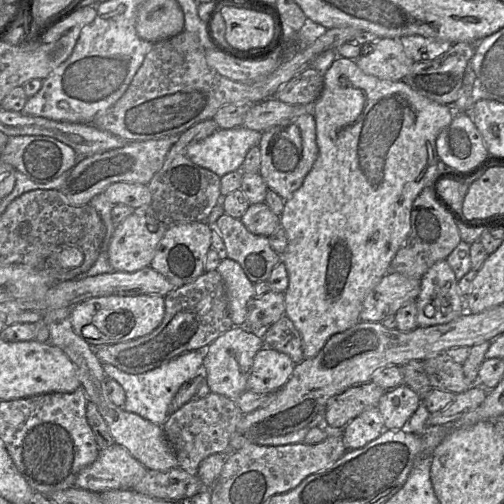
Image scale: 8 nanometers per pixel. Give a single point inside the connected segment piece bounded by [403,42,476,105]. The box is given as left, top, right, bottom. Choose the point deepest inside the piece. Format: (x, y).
(440, 79)

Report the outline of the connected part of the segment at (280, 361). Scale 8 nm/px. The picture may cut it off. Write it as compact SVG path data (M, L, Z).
M263 346L253 359L247 379L247 390L273 393L285 385L294 367L295 363L287 354Z

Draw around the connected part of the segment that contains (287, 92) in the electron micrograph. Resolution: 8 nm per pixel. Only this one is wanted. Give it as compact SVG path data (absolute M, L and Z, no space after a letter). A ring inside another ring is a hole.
M309 67L280 87L273 98L291 105L312 105L319 97L323 84L323 74Z

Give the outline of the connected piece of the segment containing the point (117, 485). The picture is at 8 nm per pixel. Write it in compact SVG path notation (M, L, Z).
M114 443L100 450L97 459L77 474L74 487L96 493L132 490L147 470L128 450Z

